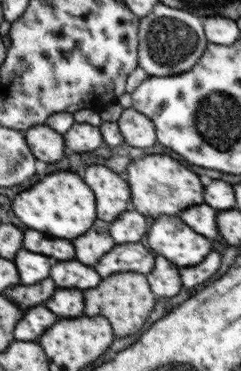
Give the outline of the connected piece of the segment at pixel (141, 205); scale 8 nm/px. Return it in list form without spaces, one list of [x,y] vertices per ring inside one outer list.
[[[155,154],[133,159],[127,165],[126,173],[128,185],[131,186],[133,206],[139,214],[177,216],[193,204],[203,204],[203,186],[199,182],[199,176],[169,156]]]

